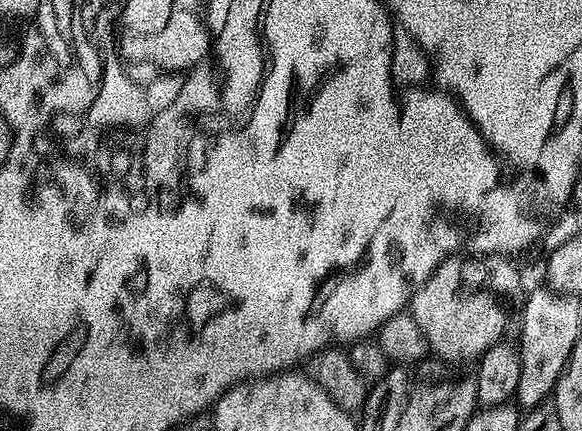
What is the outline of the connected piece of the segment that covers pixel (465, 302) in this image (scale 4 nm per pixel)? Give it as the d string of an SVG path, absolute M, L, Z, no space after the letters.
M450 255L445 261L441 261L429 281L425 281L425 285L415 291L409 304L411 316L413 321L417 321L421 333L425 333L428 348L434 354L436 351L440 360L448 359L451 363L463 363L466 359L478 360L494 343L503 339L505 321L513 311L511 302L520 298L519 271L511 262L506 255Z

